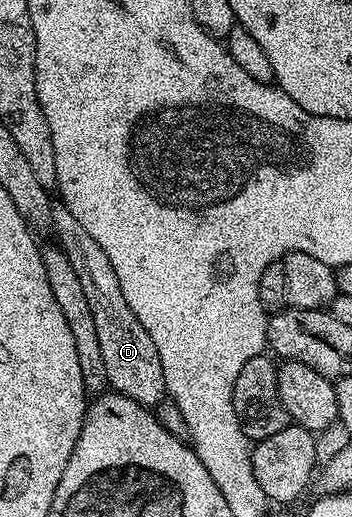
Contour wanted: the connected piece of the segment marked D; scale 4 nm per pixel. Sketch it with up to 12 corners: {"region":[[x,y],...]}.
{"region":[[56,204],[52,234],[90,305],[110,388],[165,396],[155,343],[111,259]]}

